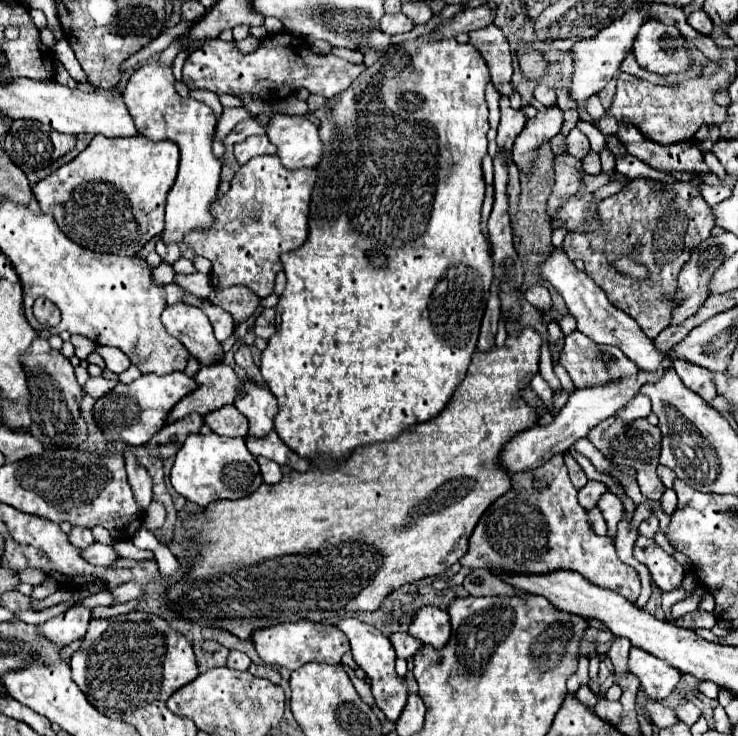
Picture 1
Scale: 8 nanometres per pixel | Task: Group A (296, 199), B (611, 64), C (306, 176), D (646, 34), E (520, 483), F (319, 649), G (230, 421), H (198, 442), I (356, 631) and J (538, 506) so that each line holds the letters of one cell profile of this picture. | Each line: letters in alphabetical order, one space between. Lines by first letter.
A C
B
D
E J
F
G
H
I

